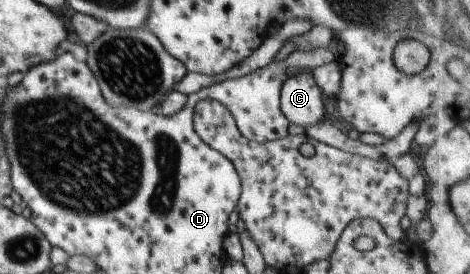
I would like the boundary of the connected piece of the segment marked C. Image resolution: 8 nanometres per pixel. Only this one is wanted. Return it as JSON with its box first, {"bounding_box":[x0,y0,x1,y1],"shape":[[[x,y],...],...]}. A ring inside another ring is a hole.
{"bounding_box":[279,68,327,127],"shape":[[[299,68],[279,87],[279,109],[290,124],[302,127],[327,117],[320,88],[308,68]]]}

